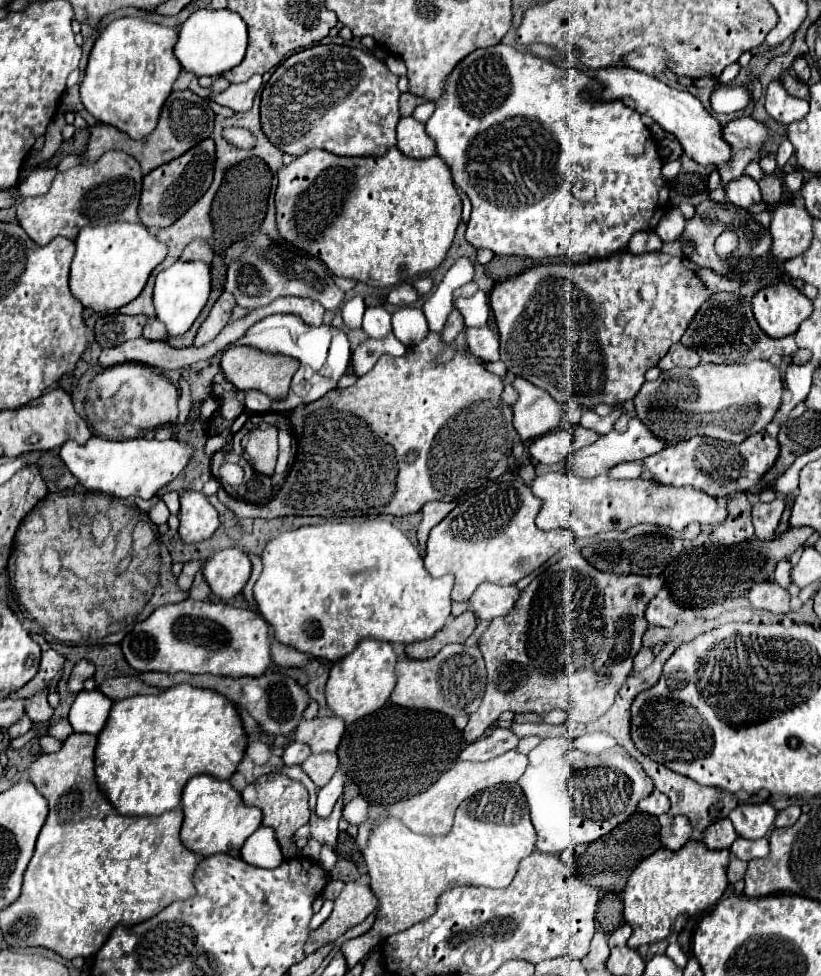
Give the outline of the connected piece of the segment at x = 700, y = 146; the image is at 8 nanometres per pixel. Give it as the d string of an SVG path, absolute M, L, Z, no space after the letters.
M600 68L594 72L594 78L598 78L606 86L604 96L608 100L610 98L622 100L638 114L648 114L666 132L672 132L676 140L682 144L684 154L688 154L696 164L720 168L720 164L726 164L732 160L732 148L722 138L722 124L688 90L670 88L652 76L646 76L642 72L628 70L628 68L608 68L608 70Z

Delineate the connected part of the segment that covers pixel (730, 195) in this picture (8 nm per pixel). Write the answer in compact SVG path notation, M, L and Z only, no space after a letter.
M744 174L742 178L726 184L726 198L738 208L750 208L752 204L762 202L762 192L758 182Z

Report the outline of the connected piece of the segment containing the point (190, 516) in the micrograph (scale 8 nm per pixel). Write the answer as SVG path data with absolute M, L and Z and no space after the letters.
M182 490L180 492L180 538L188 544L210 538L220 526L216 508L208 502L202 492Z

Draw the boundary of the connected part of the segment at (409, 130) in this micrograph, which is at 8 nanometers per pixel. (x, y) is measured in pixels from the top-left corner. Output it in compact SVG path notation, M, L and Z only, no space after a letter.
M406 116L398 122L398 150L410 158L430 158L436 154L434 140L426 134L422 122Z

